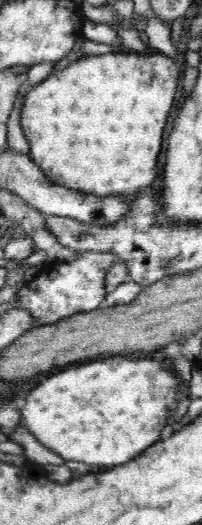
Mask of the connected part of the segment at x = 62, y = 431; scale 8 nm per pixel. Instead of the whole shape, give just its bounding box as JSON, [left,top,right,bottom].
[21,355,180,468]

